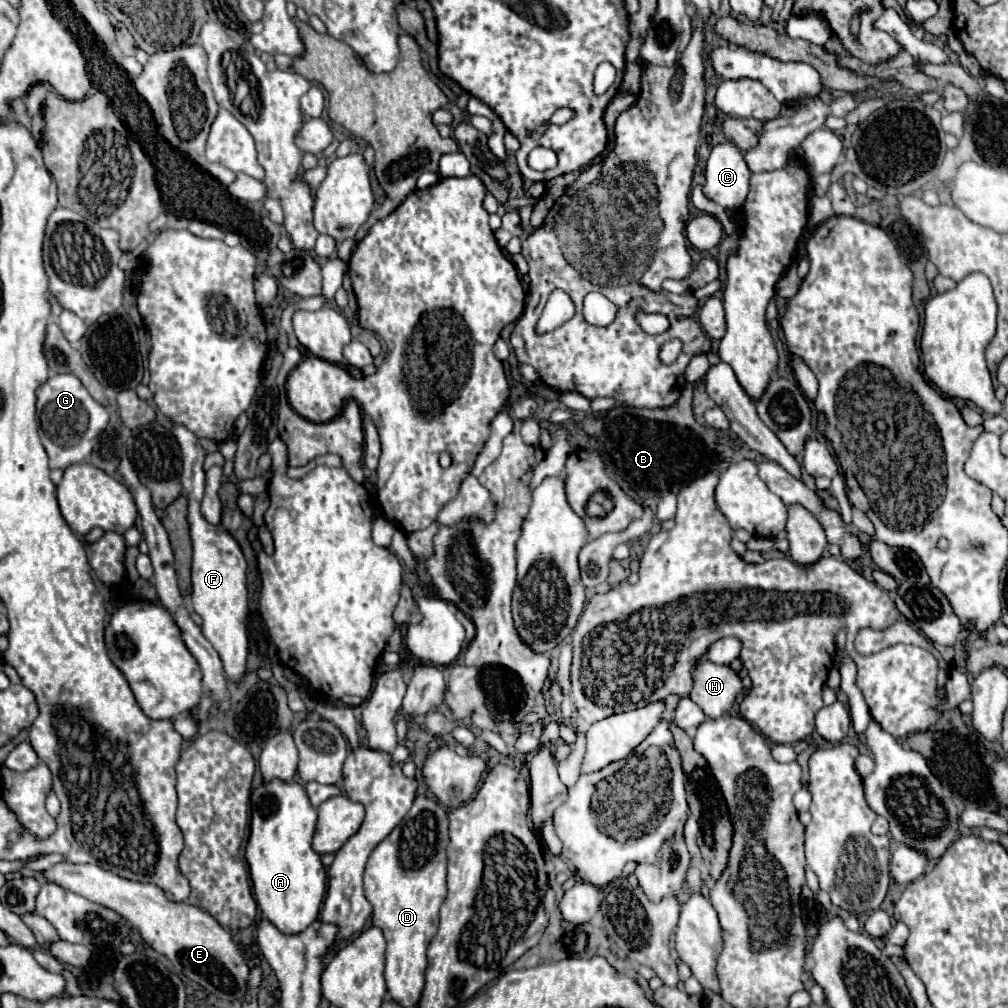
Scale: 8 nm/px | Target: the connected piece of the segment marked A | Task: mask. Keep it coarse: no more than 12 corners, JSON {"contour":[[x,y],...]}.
{"contour":[[298,782],[252,790],[254,898],[282,934],[320,914],[316,810]]}

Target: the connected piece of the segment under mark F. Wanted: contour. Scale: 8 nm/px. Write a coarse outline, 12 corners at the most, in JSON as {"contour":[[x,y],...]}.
{"contour":[[172,422],[194,546],[192,608],[240,684],[248,656],[247,562],[200,512],[204,458]]}

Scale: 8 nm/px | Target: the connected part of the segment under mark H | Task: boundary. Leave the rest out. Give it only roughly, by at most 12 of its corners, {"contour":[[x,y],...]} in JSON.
{"contour":[[694,660],[690,698],[708,718],[726,714],[742,690],[728,664]]}

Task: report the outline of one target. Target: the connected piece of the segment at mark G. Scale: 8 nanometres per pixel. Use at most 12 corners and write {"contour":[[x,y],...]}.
{"contour":[[72,374],[38,386],[50,468],[86,462],[108,410]]}

